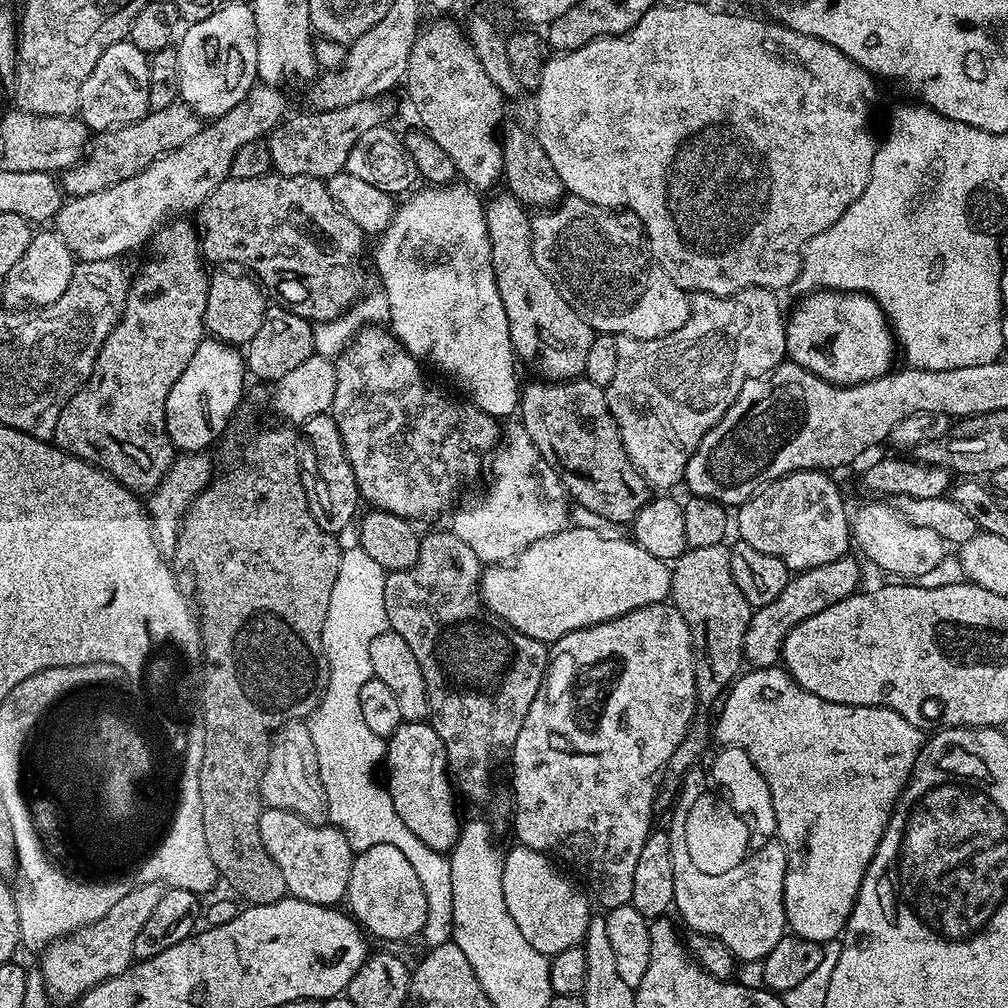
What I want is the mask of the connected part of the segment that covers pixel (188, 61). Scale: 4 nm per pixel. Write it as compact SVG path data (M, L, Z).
M230 2L187 27L178 40L180 100L201 118L215 118L234 110L258 80L258 42L251 7Z

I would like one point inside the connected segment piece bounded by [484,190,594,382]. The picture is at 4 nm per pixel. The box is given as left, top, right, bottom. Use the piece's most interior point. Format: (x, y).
(543, 327)

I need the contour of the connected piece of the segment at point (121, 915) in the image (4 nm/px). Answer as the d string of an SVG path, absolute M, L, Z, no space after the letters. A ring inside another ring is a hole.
M163 883L140 884L122 902L114 902L110 910L101 920L53 940L43 949L44 956L38 961L40 973L44 976L44 985L48 987L49 997L53 1001L71 1005L80 999L89 988L106 982L118 974L122 974L134 963L134 938L138 938L138 930L142 930L142 922L150 918L150 914L158 902L162 902L162 894L166 891Z

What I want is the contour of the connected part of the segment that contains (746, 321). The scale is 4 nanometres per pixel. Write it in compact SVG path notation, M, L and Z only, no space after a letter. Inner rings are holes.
M747 288L737 296L711 296L705 292L691 297L692 313L682 330L657 340L617 336L618 366L614 382L606 389L608 409L620 431L620 441L632 465L652 490L672 490L684 479L686 462L698 442L730 410L738 390L748 380L766 376L786 360L785 313L780 313L777 293L771 288Z

